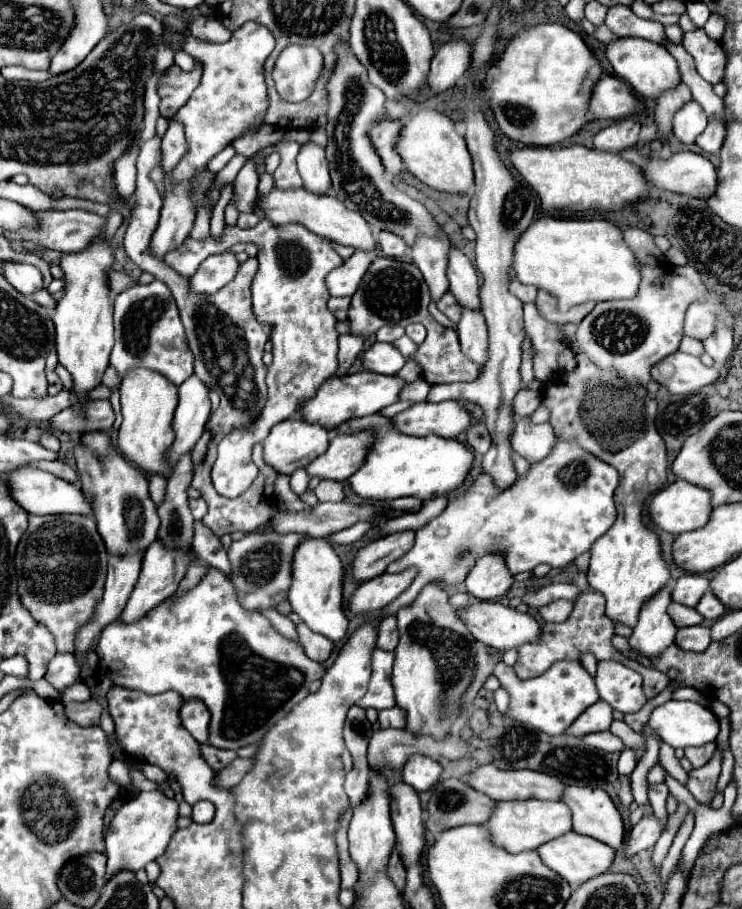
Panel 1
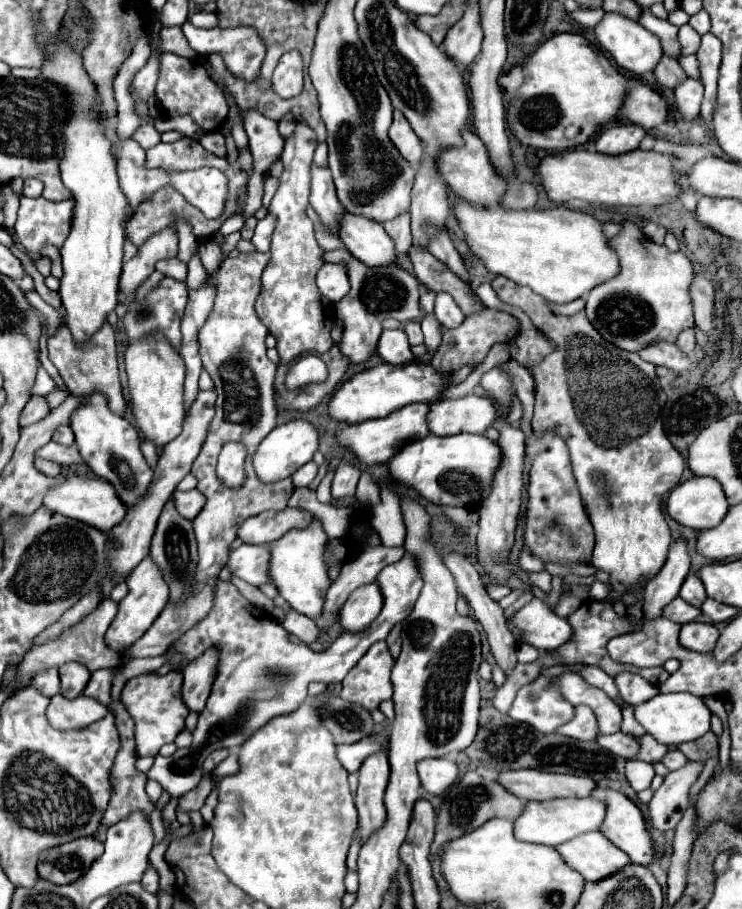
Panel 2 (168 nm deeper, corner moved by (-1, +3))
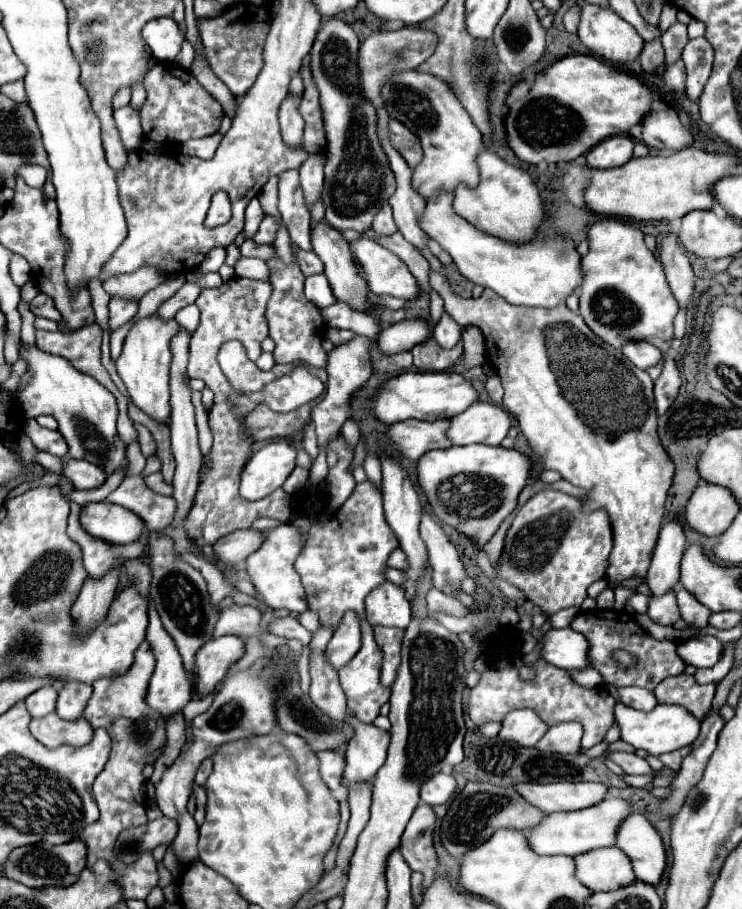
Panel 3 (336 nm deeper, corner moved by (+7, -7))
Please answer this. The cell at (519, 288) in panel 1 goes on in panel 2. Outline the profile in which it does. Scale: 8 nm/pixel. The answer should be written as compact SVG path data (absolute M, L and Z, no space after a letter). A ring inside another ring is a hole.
M497 276L491 284L503 304L521 308L531 318L535 328L555 346L555 350L541 362L527 368L535 378L533 432L543 434L545 430L555 430L555 434L559 434L569 446L573 476L579 484L583 504L597 536L591 564L611 574L613 590L625 594L627 588L657 574L667 560L673 538L663 514L663 500L669 490L679 484L685 468L683 456L671 446L663 432L659 414L667 396L659 386L655 366L645 362L637 352L619 350L617 346L611 346L611 342L599 338L595 326L591 326L587 320L585 310L573 316L555 314L547 300L539 298L527 286L519 286L505 276Z

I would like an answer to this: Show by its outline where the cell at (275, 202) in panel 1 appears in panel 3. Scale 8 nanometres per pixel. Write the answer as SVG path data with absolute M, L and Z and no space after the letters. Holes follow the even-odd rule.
M361 236L349 242L349 250L359 266L359 276L373 294L389 294L403 300L417 296L419 286L407 266L377 240Z

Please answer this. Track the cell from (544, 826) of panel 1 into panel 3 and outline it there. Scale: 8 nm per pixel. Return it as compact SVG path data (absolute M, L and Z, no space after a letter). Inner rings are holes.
M605 798L603 802L575 810L575 812L553 812L543 816L543 820L533 826L531 830L525 832L527 842L533 852L537 854L565 854L565 856L577 856L593 848L603 848L603 846L613 846L615 842L615 832L621 820L629 814L629 804L619 798Z

